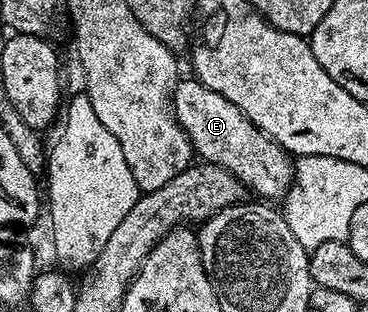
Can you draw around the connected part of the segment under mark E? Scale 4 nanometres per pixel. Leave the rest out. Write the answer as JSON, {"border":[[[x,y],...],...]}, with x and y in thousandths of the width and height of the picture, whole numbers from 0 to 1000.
{"border":[[[514,244],[511,253],[503,247],[497,256],[481,260],[478,288],[467,298],[467,340],[478,349],[478,378],[489,388],[489,404],[497,410],[508,429],[514,449],[522,452],[522,478],[557,522],[571,529],[587,529],[603,535],[603,542],[620,545],[633,558],[660,593],[685,619],[685,609],[696,622],[709,622],[709,638],[739,641],[728,635],[750,635],[750,641],[769,638],[772,625],[783,619],[783,606],[793,599],[793,561],[799,554],[799,519],[788,503],[780,481],[769,481],[761,465],[745,452],[742,442],[728,439],[728,433],[712,426],[704,410],[677,385],[655,353],[647,349],[636,333],[625,333],[625,321],[614,321],[614,308],[603,308],[592,295],[582,295],[582,282],[560,282],[560,269],[549,269],[541,250],[530,244]]]}

